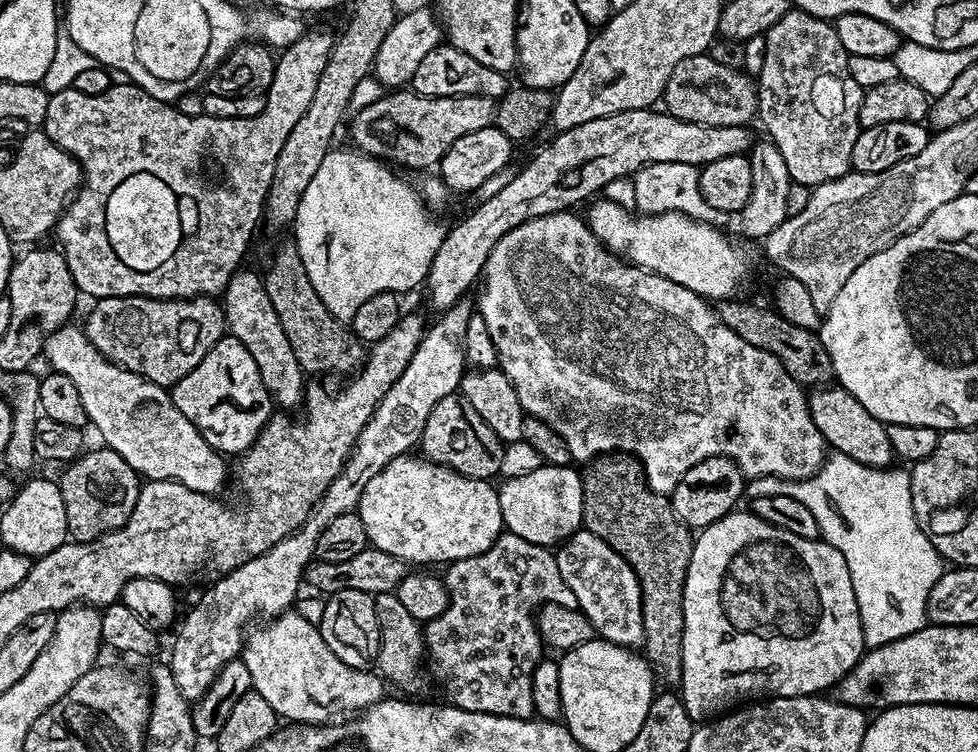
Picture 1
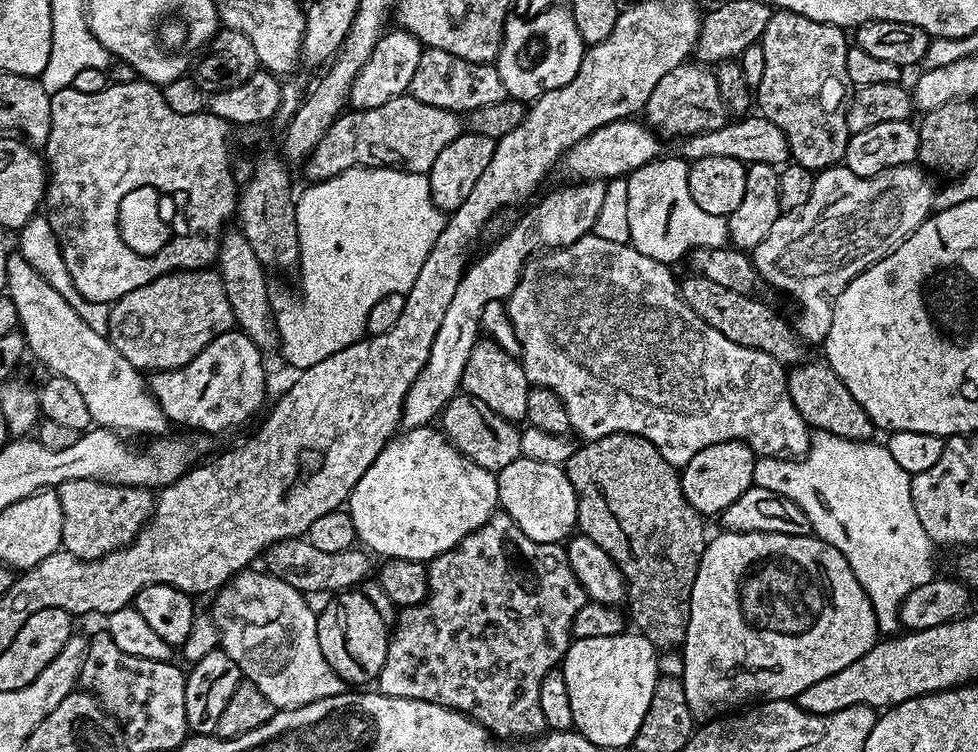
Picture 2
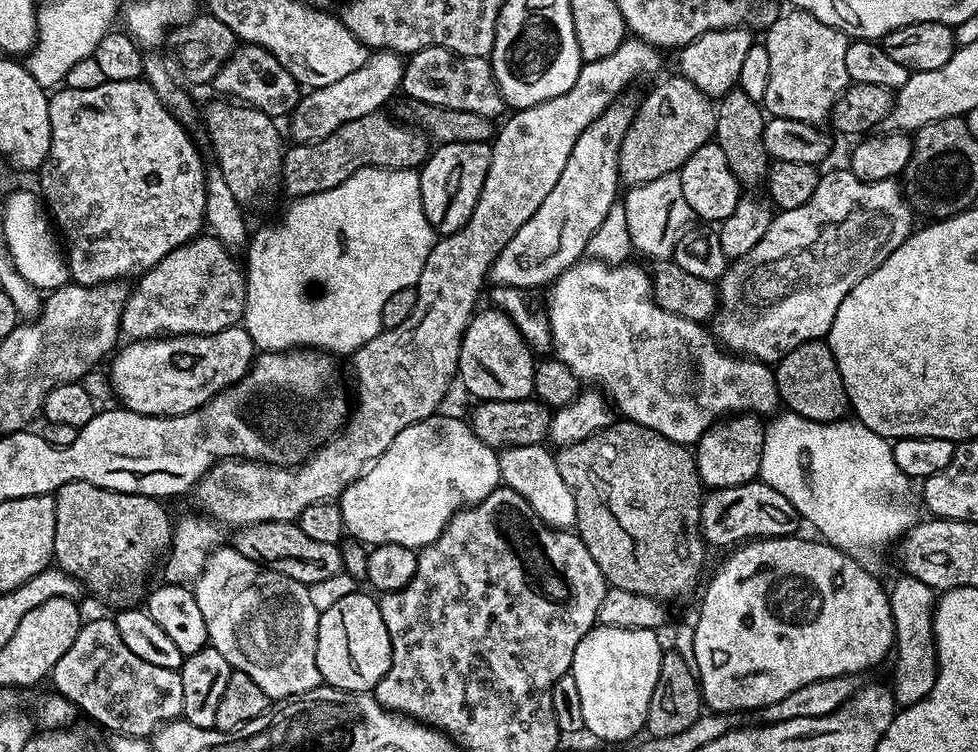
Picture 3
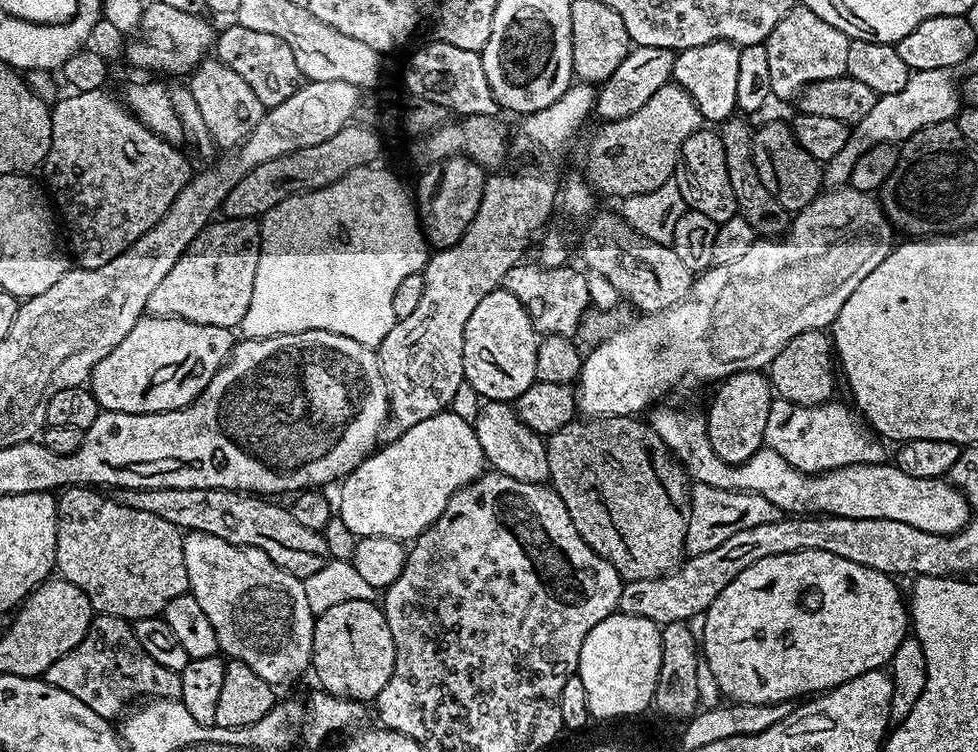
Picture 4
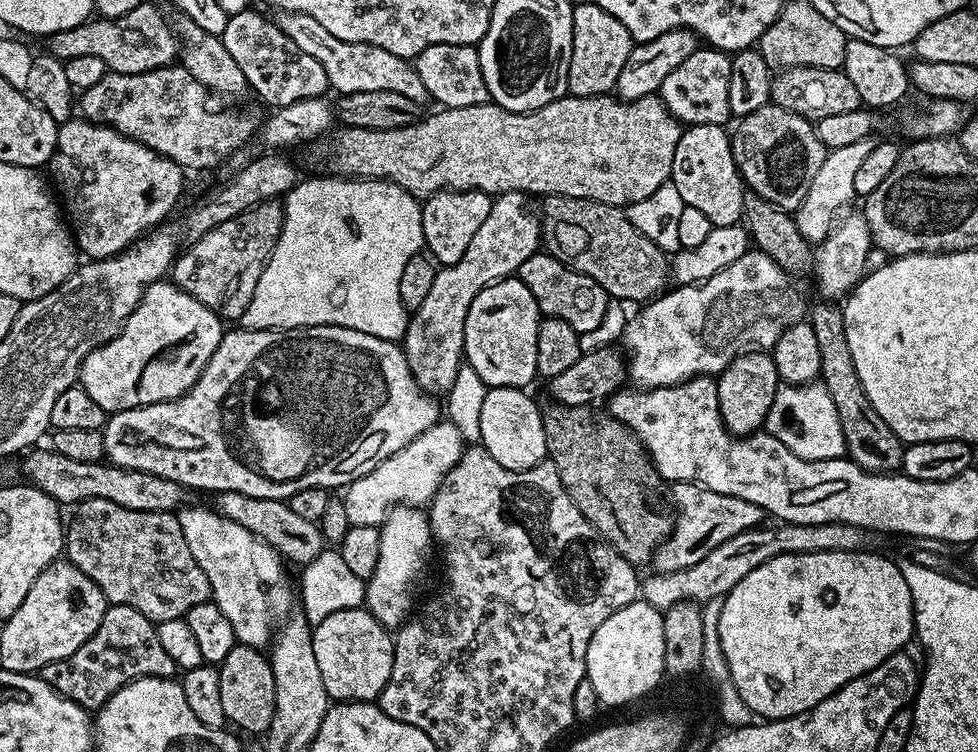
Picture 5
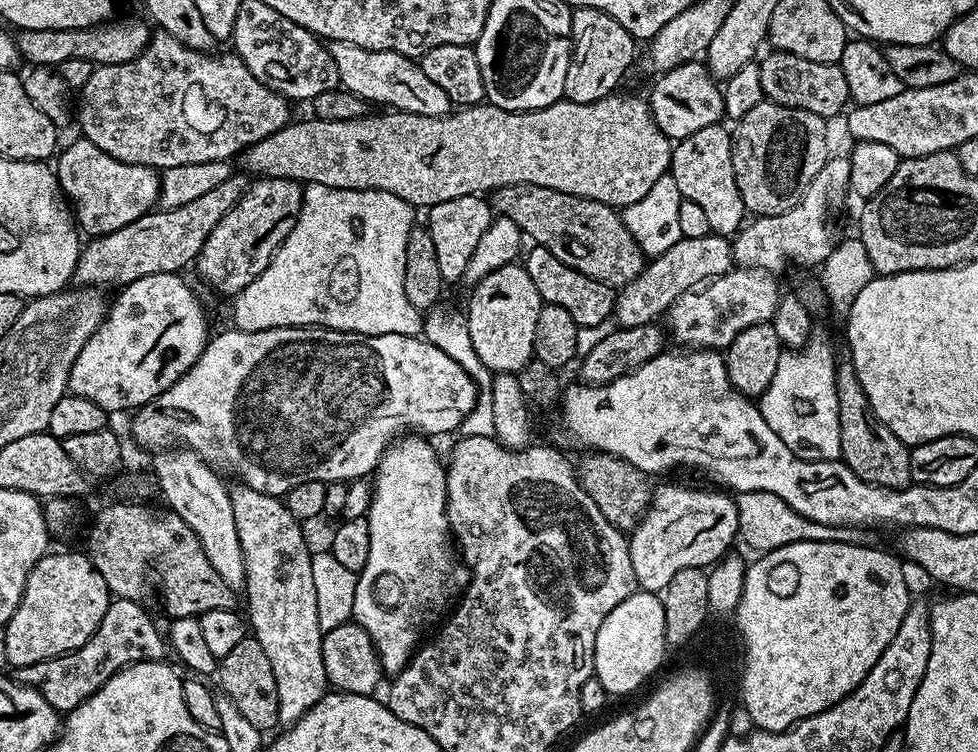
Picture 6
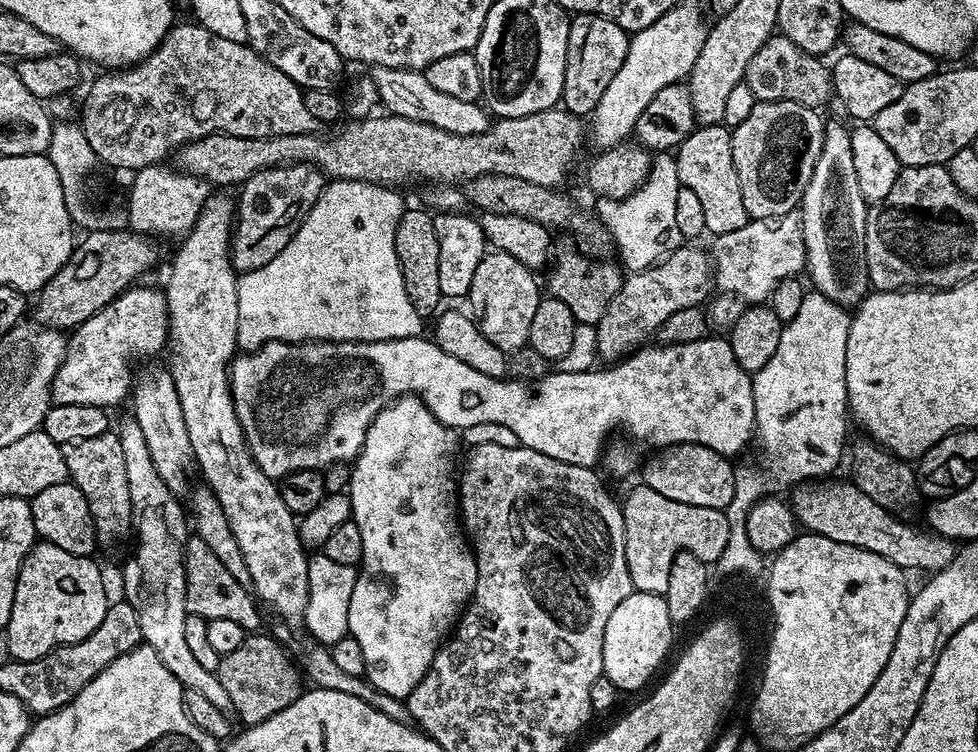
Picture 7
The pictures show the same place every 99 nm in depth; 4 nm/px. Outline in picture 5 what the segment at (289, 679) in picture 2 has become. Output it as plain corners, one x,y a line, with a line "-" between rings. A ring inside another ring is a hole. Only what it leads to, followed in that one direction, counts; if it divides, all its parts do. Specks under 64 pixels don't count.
181,507
178,512
182,534
186,546
190,546
190,554
194,556
194,561
209,579
212,587
211,603
216,604
218,610
226,616
239,643
259,650
271,645
278,625
293,611
294,588
293,585
292,588
288,585
288,580
284,577
285,565
282,563
280,553
254,534
250,534
250,530
246,530
244,526
238,526
236,522
223,516
215,507
188,507

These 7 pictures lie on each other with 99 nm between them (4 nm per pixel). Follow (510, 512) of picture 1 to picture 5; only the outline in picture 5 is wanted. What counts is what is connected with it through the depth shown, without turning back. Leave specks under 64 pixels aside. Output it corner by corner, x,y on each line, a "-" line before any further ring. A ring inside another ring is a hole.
498,387
496,389
487,389
484,403
480,411
480,439
481,447
487,450
492,458
500,466
508,470
521,472
522,470
532,469
534,465
543,463
547,459
546,433
542,426
541,405
536,404
535,400
528,396
525,389
514,387

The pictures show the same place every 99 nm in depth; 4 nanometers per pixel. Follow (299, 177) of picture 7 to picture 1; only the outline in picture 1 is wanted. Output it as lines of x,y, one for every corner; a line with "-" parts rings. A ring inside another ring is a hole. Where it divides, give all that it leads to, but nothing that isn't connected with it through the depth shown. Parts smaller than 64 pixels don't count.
102,296
93,303
87,316
88,321
83,321
82,324
84,335
88,337
90,343
92,343
106,359
114,362
120,368
125,368
134,374
138,374
142,378
146,378
150,382
163,384
165,386
174,385
182,378
186,378
186,374
190,374
190,370
194,370
194,366
198,366
198,362
202,362
202,358
206,358
208,351
226,335
224,309
221,301
210,296
190,296
186,300
159,300
158,298
150,298
149,296

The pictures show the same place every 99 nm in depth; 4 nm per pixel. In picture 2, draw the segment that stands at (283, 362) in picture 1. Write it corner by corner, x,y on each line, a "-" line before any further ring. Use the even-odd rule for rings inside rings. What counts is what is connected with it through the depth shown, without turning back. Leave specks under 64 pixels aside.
239,230
225,231
220,239
218,271
222,286
226,286
226,298
230,298
230,310
236,319
235,327
248,335
262,350
277,343
276,321
272,318
272,297
268,288
269,273
258,262
258,254

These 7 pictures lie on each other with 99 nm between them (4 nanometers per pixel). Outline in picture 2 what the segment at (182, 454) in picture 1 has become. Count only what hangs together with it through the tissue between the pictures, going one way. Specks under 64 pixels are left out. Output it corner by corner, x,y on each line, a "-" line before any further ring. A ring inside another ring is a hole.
18,250
8,253
3,287
14,302
14,310
18,310
18,328
24,333
30,356
45,364
51,375
70,378
70,382
78,386
86,406
90,406
93,425
109,428
111,432
148,436
144,438
167,433
164,431
170,428
170,421
152,396
141,369
126,362
126,358
114,350
105,333
90,330
74,306
70,306
70,302
66,302
66,298
62,298
62,294
50,286
45,276
35,271

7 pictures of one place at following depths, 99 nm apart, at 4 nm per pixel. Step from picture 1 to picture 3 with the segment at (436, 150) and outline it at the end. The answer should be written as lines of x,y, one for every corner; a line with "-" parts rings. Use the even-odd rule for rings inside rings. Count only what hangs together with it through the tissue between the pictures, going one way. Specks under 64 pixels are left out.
381,110
366,114
362,118
354,118
354,122
346,122
346,126
338,126
338,130
334,130
334,134
313,144
293,143
284,153
282,192
285,192
288,198
318,194
322,190
330,190
334,186
346,182
346,178
350,178
350,174
363,168
419,169
430,155
428,137
421,129
405,124
404,121
396,119
395,115
388,113
387,116
386,113
387,111

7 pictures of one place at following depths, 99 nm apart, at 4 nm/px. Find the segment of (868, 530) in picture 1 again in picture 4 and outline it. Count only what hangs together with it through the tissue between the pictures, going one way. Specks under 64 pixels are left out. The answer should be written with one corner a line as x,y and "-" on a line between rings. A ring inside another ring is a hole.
773,399
770,406
770,418
766,422
765,445
774,449
778,454
782,454
782,458
786,458
786,462
790,462
790,466
813,474
829,472
835,468
845,468
855,464
885,463
886,456
884,456
883,448
885,445
861,423
857,413
851,407
848,409
846,405
836,403
829,402
818,406
798,406
789,400

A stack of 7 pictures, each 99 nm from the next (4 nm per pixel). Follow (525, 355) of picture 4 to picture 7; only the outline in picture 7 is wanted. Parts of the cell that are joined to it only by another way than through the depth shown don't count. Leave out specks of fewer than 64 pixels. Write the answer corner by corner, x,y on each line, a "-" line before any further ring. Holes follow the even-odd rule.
499,250
485,251
478,270
474,270
474,282
466,297
467,303
472,303
471,315
478,321
482,335
504,353
511,354
527,345
530,322
542,299
536,276
518,258

